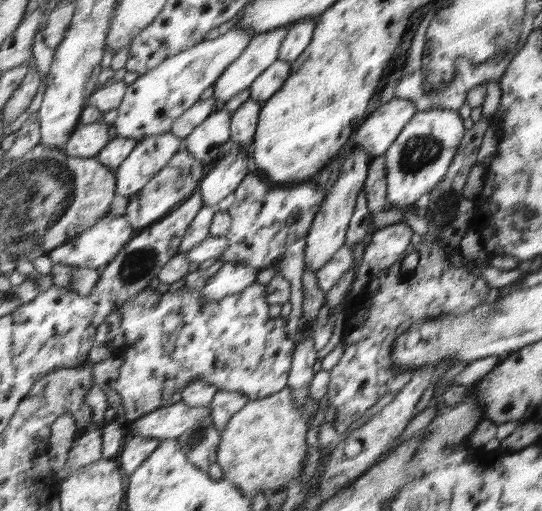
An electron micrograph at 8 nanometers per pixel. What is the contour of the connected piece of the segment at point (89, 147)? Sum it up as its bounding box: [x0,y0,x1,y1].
[65,121,111,158]

